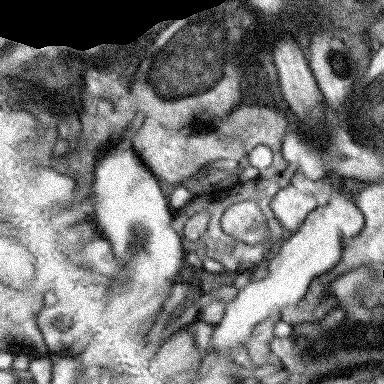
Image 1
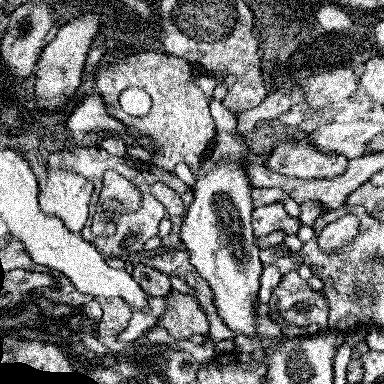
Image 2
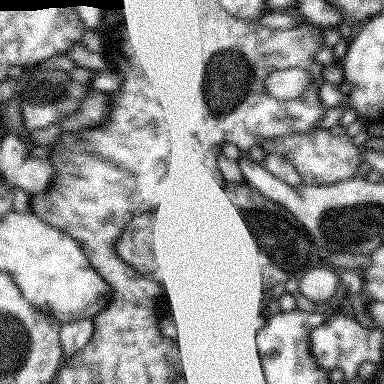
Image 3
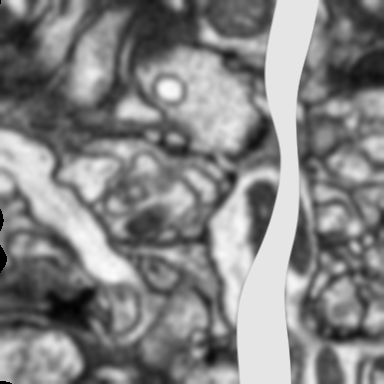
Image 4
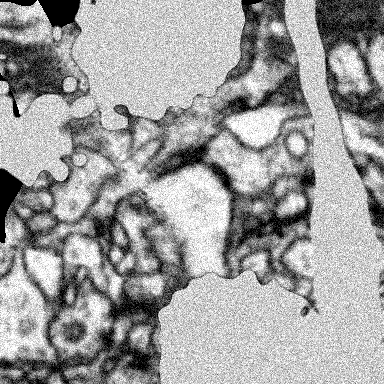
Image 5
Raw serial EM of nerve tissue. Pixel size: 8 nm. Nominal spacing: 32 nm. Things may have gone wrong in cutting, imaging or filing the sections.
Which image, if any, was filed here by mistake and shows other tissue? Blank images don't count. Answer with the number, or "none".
3

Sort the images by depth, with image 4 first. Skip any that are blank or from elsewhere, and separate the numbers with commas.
4, 2, 1, 5

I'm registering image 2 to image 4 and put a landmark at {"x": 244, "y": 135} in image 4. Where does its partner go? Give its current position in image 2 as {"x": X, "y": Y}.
{"x": 203, "y": 148}

